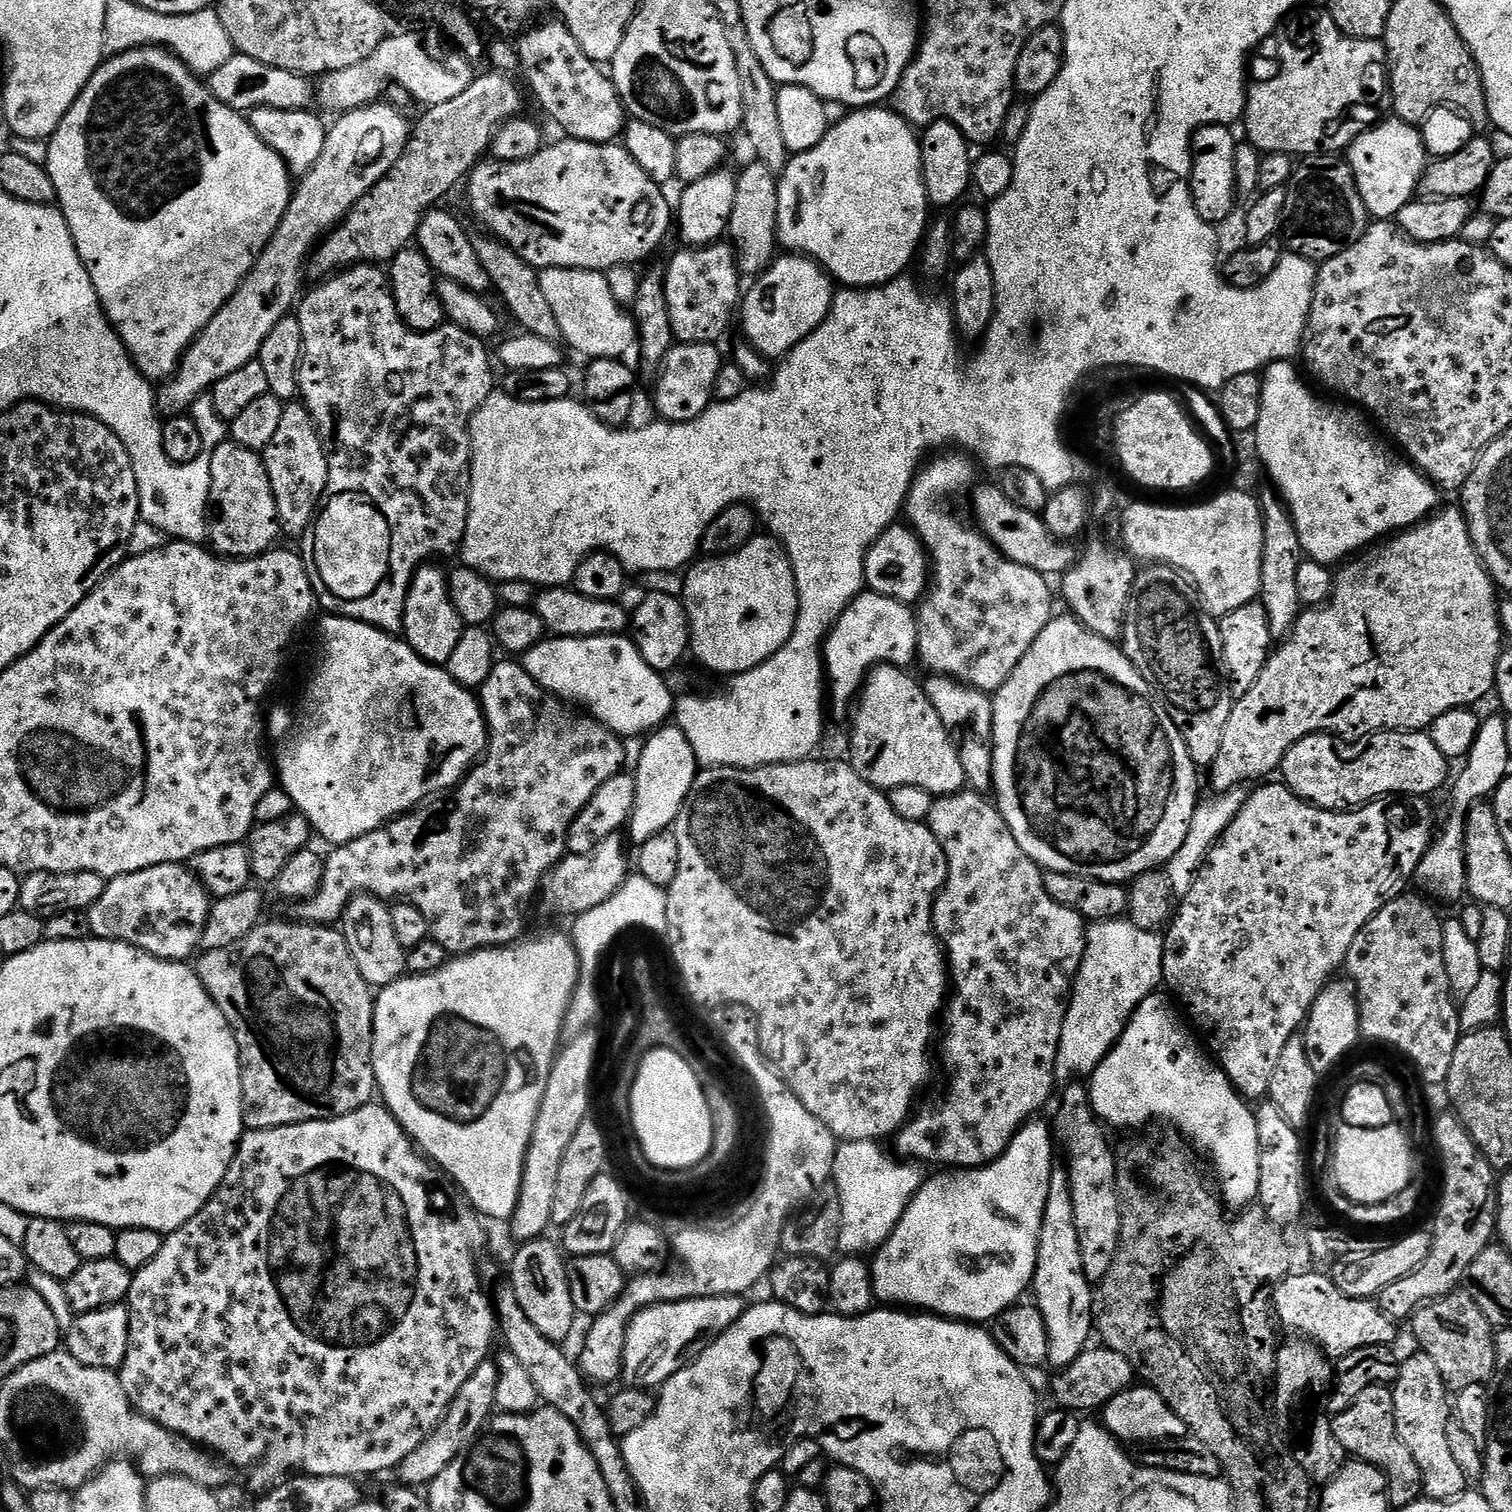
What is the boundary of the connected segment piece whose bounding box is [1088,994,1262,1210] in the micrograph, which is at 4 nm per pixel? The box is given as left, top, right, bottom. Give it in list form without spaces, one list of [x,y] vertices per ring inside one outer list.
[[[1150,995],[1136,1007],[1136,1013],[1124,1027],[1119,1042],[1110,1049],[1108,1057],[1090,1073],[1092,1084],[1088,1088],[1088,1099],[1092,1101],[1092,1111],[1105,1125],[1136,1128],[1132,1130],[1143,1129],[1140,1127],[1151,1120],[1165,1120],[1170,1127],[1181,1132],[1177,1133],[1197,1153],[1205,1152],[1208,1155],[1208,1160],[1212,1163],[1211,1175],[1214,1180],[1216,1175],[1215,1183],[1218,1185],[1221,1201],[1229,1209],[1243,1210],[1260,1194],[1262,1158],[1258,1150],[1258,1122],[1253,1105],[1237,1092],[1228,1075],[1206,1051],[1205,1045],[1184,1029],[1179,1014],[1172,1009],[1173,1001],[1167,995],[1160,995]]]

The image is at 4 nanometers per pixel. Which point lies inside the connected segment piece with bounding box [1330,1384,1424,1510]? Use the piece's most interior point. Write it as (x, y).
(1367, 1429)

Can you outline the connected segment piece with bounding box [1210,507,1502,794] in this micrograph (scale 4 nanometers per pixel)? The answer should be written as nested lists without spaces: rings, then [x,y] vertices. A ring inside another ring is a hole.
[[[1459,507],[1444,508],[1420,521],[1419,524],[1405,528],[1403,532],[1361,551],[1355,558],[1337,571],[1332,586],[1332,596],[1325,604],[1309,607],[1301,611],[1292,627],[1290,635],[1284,644],[1275,649],[1268,657],[1262,674],[1258,674],[1258,682],[1246,690],[1246,694],[1233,703],[1230,718],[1226,718],[1226,730],[1222,730],[1222,746],[1218,749],[1218,758],[1214,758],[1210,775],[1212,775],[1213,793],[1230,792],[1239,789],[1240,784],[1247,780],[1260,782],[1271,772],[1275,773],[1284,761],[1284,755],[1302,738],[1310,734],[1327,732],[1335,734],[1342,740],[1349,742],[1372,736],[1376,732],[1418,732],[1431,729],[1432,724],[1442,718],[1450,710],[1458,710],[1465,706],[1476,706],[1483,696],[1491,697],[1496,686],[1496,667],[1502,651],[1502,629],[1500,626],[1501,601],[1496,600],[1498,586],[1492,581],[1492,575],[1478,558],[1478,550],[1474,550],[1474,542],[1468,533],[1468,523],[1463,511]]]

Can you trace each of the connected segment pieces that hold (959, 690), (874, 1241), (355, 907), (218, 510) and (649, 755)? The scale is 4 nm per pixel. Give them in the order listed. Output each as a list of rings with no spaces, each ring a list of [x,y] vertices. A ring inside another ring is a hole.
[[[932,674],[923,681],[926,698],[938,710],[938,718],[942,718],[942,726],[950,730],[956,728],[972,728],[964,737],[959,737],[958,747],[960,761],[964,771],[964,779],[967,787],[973,792],[988,794],[992,787],[992,742],[991,734],[994,726],[994,710],[992,709],[993,697],[987,692],[980,692],[968,684],[961,684],[959,680],[951,680],[949,676]]]
[[[845,1140],[836,1149],[832,1180],[836,1184],[835,1195],[840,1197],[842,1234],[838,1246],[844,1256],[863,1257],[882,1247],[894,1234],[906,1206],[926,1179],[915,1163],[905,1162],[891,1151],[883,1152],[880,1147],[874,1140]]]
[[[361,894],[354,897],[344,911],[342,931],[346,938],[346,946],[350,946],[354,966],[358,966],[358,974],[366,978],[366,982],[373,990],[385,988],[387,984],[393,984],[405,975],[408,953],[394,934],[389,905],[379,896]]]
[[[231,442],[211,449],[208,456],[212,485],[208,491],[208,540],[211,551],[234,560],[261,556],[277,543],[282,529],[276,519],[276,503],[266,474],[263,455]]]
[[[661,726],[644,742],[644,749],[640,752],[640,765],[634,769],[636,793],[632,819],[626,825],[626,832],[632,835],[633,845],[636,846],[644,844],[646,838],[654,838],[654,834],[669,831],[675,825],[698,771],[694,750],[690,750],[690,742],[686,742],[686,734],[682,734],[680,728]]]

